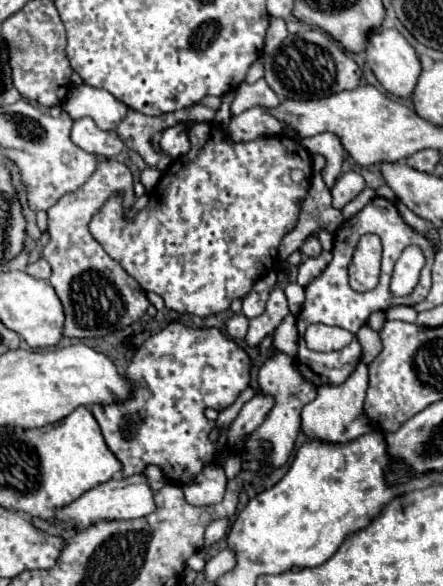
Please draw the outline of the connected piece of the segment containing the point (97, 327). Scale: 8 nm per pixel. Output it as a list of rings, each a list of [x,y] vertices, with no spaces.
[[[100,160],[96,172],[76,192],[66,194],[64,198],[60,198],[60,202],[56,202],[56,206],[52,206],[48,210],[50,242],[46,244],[42,258],[52,266],[52,276],[48,282],[54,286],[54,290],[64,306],[64,314],[66,314],[64,336],[68,336],[68,338],[98,338],[98,336],[106,336],[110,332],[122,330],[122,328],[134,324],[136,320],[140,320],[150,306],[146,292],[140,288],[140,284],[126,270],[122,270],[122,266],[118,262],[108,258],[108,254],[104,254],[102,246],[88,234],[88,222],[90,222],[92,214],[114,192],[124,192],[124,206],[128,206],[128,208],[136,202],[132,172],[126,164],[122,164],[118,160]]]

